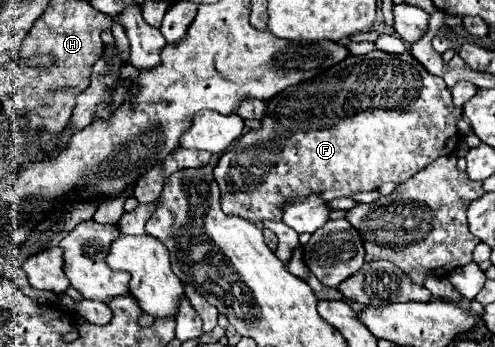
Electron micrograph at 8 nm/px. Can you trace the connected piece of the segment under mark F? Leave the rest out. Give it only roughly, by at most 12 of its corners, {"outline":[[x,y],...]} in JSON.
{"outline":[[349,55],[267,101],[221,209],[403,183],[453,151],[445,81]]}

